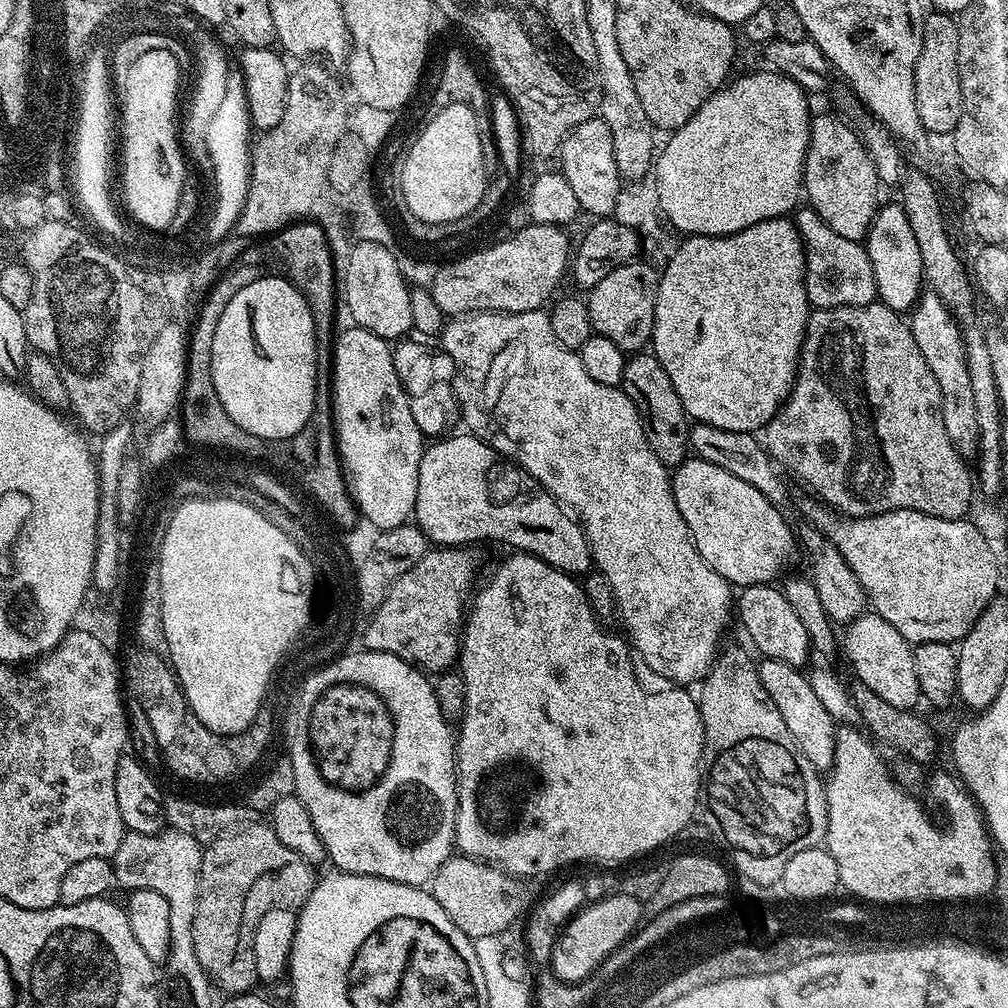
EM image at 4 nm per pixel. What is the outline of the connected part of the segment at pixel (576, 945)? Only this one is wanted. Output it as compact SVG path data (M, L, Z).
M608 894L603 899L580 908L560 929L550 963L550 969L557 980L577 984L587 979L608 956L617 948L623 947L629 937L637 931L642 920L641 901L632 894L619 895Z

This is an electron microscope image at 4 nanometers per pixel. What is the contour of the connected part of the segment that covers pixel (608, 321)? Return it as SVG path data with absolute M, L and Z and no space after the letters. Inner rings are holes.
M637 258L630 264L610 270L610 274L595 284L586 296L593 333L610 338L610 342L614 342L614 346L621 348L625 354L647 349L652 338L660 272L642 261Z

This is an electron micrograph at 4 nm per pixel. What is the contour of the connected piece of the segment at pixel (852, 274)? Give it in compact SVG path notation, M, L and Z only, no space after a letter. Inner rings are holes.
M810 206L795 209L794 223L804 244L804 285L809 305L817 308L866 306L877 303L874 266L867 247L861 241L842 238Z

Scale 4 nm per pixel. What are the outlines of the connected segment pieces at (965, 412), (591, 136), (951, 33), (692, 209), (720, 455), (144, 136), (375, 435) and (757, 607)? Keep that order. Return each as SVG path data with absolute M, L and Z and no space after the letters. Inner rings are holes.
M925 291L910 312L910 327L930 374L938 382L942 398L942 426L950 434L950 442L965 458L975 457L978 446L978 417L974 410L974 389L970 387L968 357L964 355L964 339L960 336L960 326L950 314L950 310L938 298L938 294Z
M593 118L582 122L564 140L558 153L559 171L562 172L574 190L580 212L589 212L592 218L608 218L613 215L616 199L622 189L622 177L615 165L614 147L610 128L606 122Z
M929 11L922 26L922 50L914 66L914 98L918 118L930 134L950 134L962 114L962 86L958 78L958 23L949 13Z
M760 70L760 72L750 73L749 76L738 76L731 82L725 83L724 87L719 88L693 114L690 122L686 122L682 127L671 133L667 137L668 141L665 142L664 149L662 149L662 144L654 160L654 183L657 196L660 199L661 213L666 217L669 225L672 223L678 231L684 232L683 234L687 234L688 236L729 236L735 232L746 230L763 220L775 220L777 218L787 217L802 200L804 159L808 153L808 133L810 131L809 97L799 85L794 83L788 76L780 75L779 72Z
M696 422L691 425L688 443L691 451L699 459L714 462L714 466L722 466L722 470L730 470L734 478L742 478L742 482L750 482L750 486L754 486L754 490L761 492L771 504L784 506L787 502L788 488L784 485L783 478L780 477L781 471L769 456L768 449L753 433L731 432L722 430L718 426Z
M148 52L140 64L130 66L129 84L122 89L124 96L124 200L128 203L127 215L137 225L148 229L164 230L168 220L174 218L179 196L186 187L180 176L180 156L176 156L178 124L172 113L172 88L176 88L178 56L170 52Z
M348 326L334 340L334 371L331 373L331 403L334 405L334 429L339 445L344 477L359 515L368 519L376 530L397 528L409 523L416 510L418 466L426 447L426 436L420 432L411 414L412 400L404 392L395 373L393 349L389 341L365 328Z
M775 583L741 587L734 600L734 612L737 617L740 615L741 626L748 631L753 646L761 652L759 655L763 659L776 659L797 669L803 669L804 663L810 660L806 626L802 626L798 614L794 614L790 602L786 602L783 591Z

